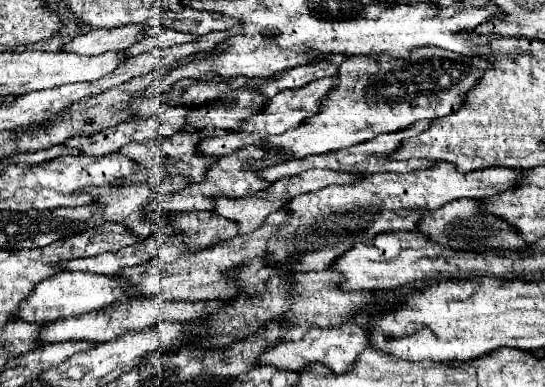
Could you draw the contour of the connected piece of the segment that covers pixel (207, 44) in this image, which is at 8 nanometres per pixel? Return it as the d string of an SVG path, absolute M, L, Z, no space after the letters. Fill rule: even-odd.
M214 32L214 34L208 34L208 36L202 36L198 40L198 52L210 52L214 50L218 44L222 44L222 40L226 40L228 32Z

